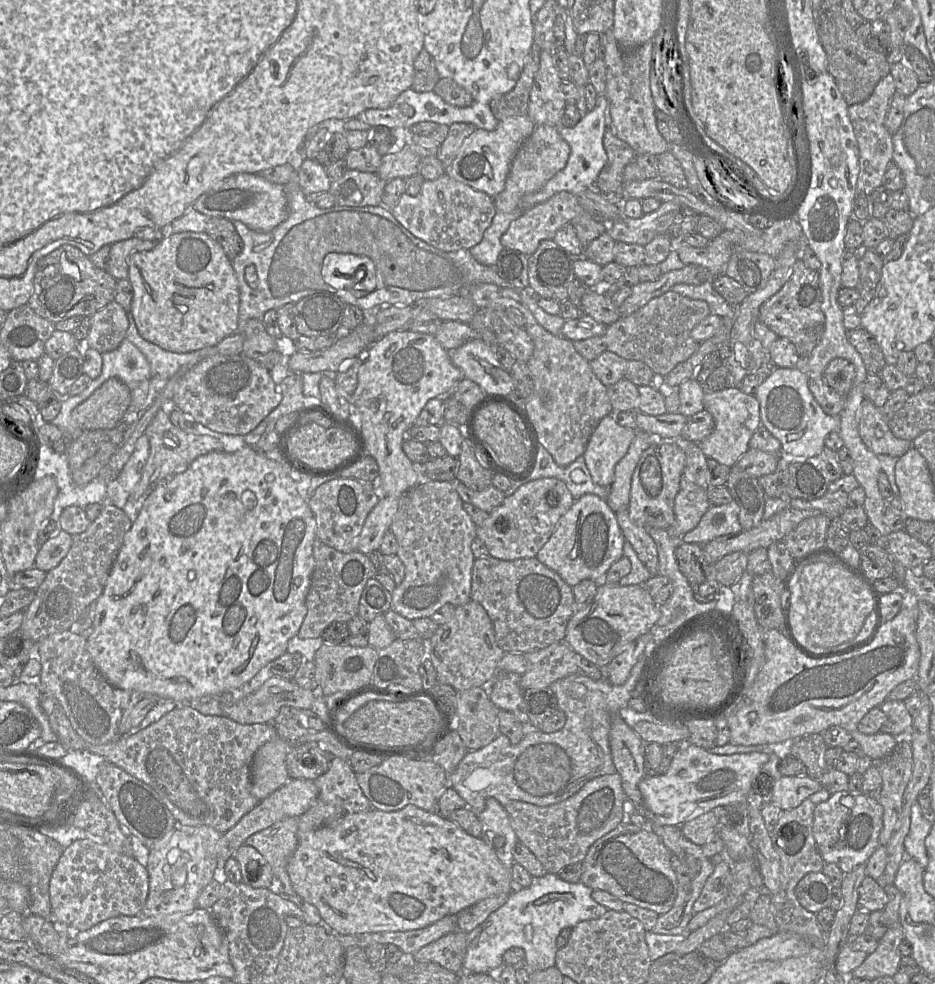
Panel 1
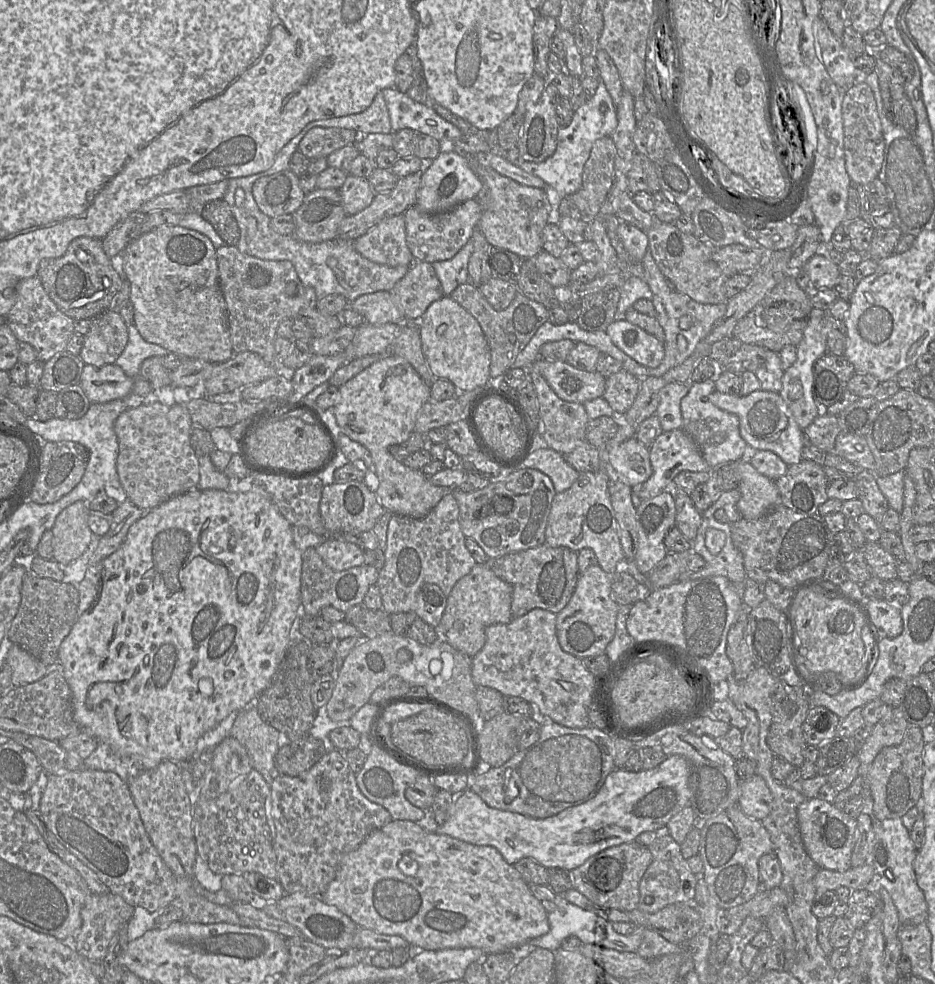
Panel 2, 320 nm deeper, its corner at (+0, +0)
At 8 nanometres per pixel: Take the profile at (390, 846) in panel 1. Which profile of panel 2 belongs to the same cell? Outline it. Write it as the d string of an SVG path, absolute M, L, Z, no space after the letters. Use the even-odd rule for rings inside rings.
M391 820L385 826L370 832L364 841L341 861L334 880L320 898L328 905L335 906L348 916L358 927L373 930L380 934L398 935L412 946L424 950L449 948L480 948L486 955L516 952L528 945L531 939L541 937L550 930L548 912L541 902L530 892L529 885L513 865L508 864L500 852L488 845L474 845L445 834L430 832L410 820Z

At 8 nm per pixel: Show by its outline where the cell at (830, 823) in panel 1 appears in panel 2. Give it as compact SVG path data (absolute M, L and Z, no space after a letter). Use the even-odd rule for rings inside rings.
M820 798L806 799L797 808L797 821L803 846L809 857L820 869L846 871L851 866L852 851L856 842L856 819L849 817L843 810Z

